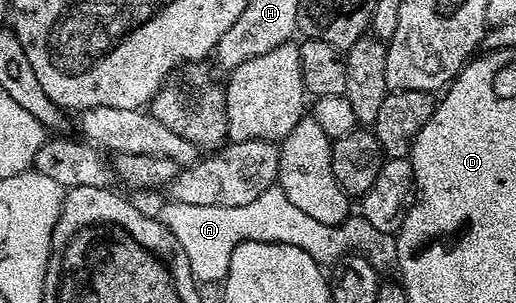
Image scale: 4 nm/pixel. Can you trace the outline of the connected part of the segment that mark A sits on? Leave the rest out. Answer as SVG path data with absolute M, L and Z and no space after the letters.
M272 187L263 191L257 199L243 206L199 206L172 199L159 212L159 219L179 239L179 247L191 263L191 271L198 282L224 282L231 251L240 241L266 241L267 243L287 243L299 247L311 255L322 267L332 267L350 253L360 253L368 257L369 262L379 271L393 269L397 264L397 239L394 234L382 234L374 224L362 215L350 215L337 225L319 223L299 211L282 189Z

